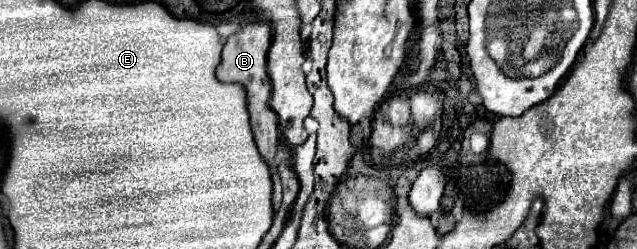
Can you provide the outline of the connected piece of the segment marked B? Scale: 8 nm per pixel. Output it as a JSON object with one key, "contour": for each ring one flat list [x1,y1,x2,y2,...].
{"contour":[[248,23,248,25,244,25,224,45,222,61,216,69,216,77,218,77,218,81,224,81,224,83,240,83,246,91,246,105,248,105,248,113,250,113,252,133,254,133,258,151,260,151,262,159,270,165,270,173,272,173,272,209,276,213,280,203,282,203,282,185,280,185,278,169,276,169,276,163,274,163,274,155,276,155,276,149,278,149,278,143,280,143,280,135,278,135,278,117,270,109,270,103,268,103,270,101,270,91,272,91,268,69,266,69,268,47,270,47,270,23]]}

